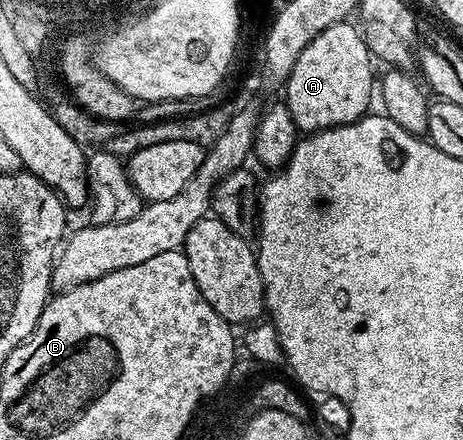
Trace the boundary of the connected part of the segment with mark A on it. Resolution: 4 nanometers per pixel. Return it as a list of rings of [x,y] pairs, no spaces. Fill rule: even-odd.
[[[352,21],[336,22],[331,28],[319,32],[303,52],[299,52],[299,60],[295,60],[295,68],[291,68],[288,78],[283,83],[285,98],[283,105],[289,109],[295,120],[298,131],[316,132],[332,126],[351,124],[364,118],[370,109],[369,101],[375,98],[375,74],[373,78],[374,59],[369,52],[362,31],[352,26]]]

